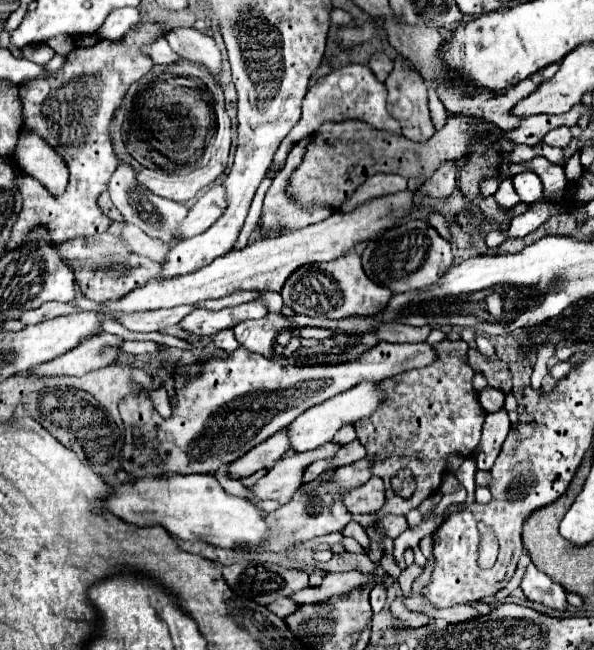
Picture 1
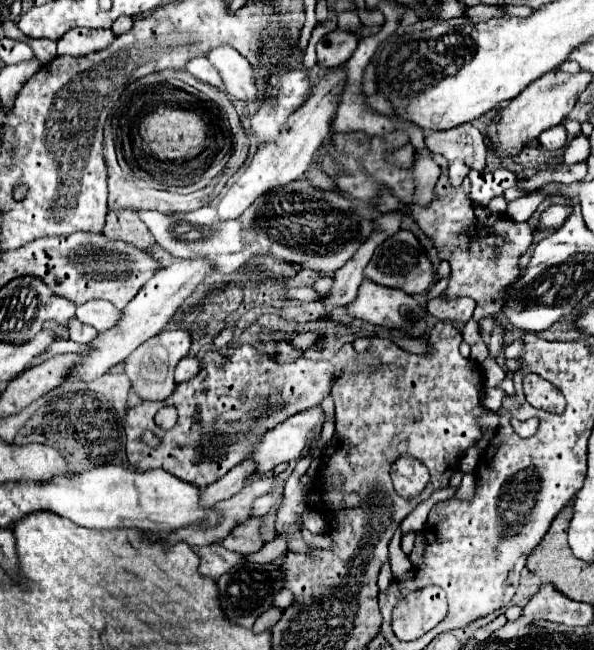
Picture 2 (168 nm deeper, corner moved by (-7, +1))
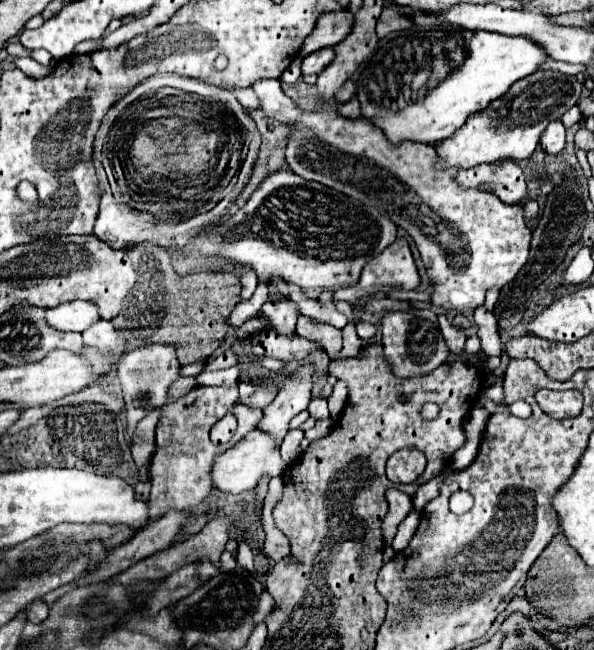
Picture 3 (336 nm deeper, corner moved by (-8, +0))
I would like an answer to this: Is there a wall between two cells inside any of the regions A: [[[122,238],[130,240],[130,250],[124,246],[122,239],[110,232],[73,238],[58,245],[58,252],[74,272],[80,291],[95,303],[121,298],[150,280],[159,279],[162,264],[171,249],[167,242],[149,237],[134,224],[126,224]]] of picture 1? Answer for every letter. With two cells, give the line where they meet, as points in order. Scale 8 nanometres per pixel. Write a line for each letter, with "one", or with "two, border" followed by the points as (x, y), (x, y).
A: two, border (129, 251), (150, 257), (161, 264)

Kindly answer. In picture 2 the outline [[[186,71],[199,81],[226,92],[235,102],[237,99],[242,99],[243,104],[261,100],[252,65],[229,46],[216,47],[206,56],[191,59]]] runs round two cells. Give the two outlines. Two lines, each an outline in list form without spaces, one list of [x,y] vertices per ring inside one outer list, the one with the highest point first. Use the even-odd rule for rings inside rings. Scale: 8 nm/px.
[[[229,46],[216,47],[206,55],[214,65],[226,87],[226,94],[235,102],[261,100],[261,93],[255,83],[252,65],[239,52]]]
[[[206,56],[193,58],[186,64],[186,71],[191,73],[199,81],[212,85],[216,89],[226,92],[221,74],[214,68],[214,65],[207,60]]]

